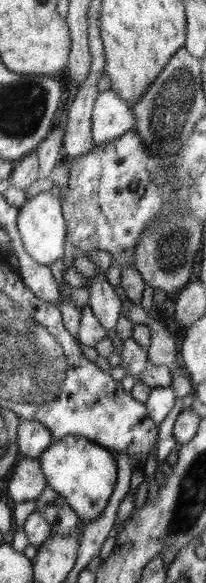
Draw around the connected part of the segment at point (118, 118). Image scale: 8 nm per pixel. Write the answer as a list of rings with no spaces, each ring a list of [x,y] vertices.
[[[116,91],[99,92],[92,116],[91,131],[95,146],[109,145],[128,131],[134,130],[138,119],[131,106],[124,102]]]

